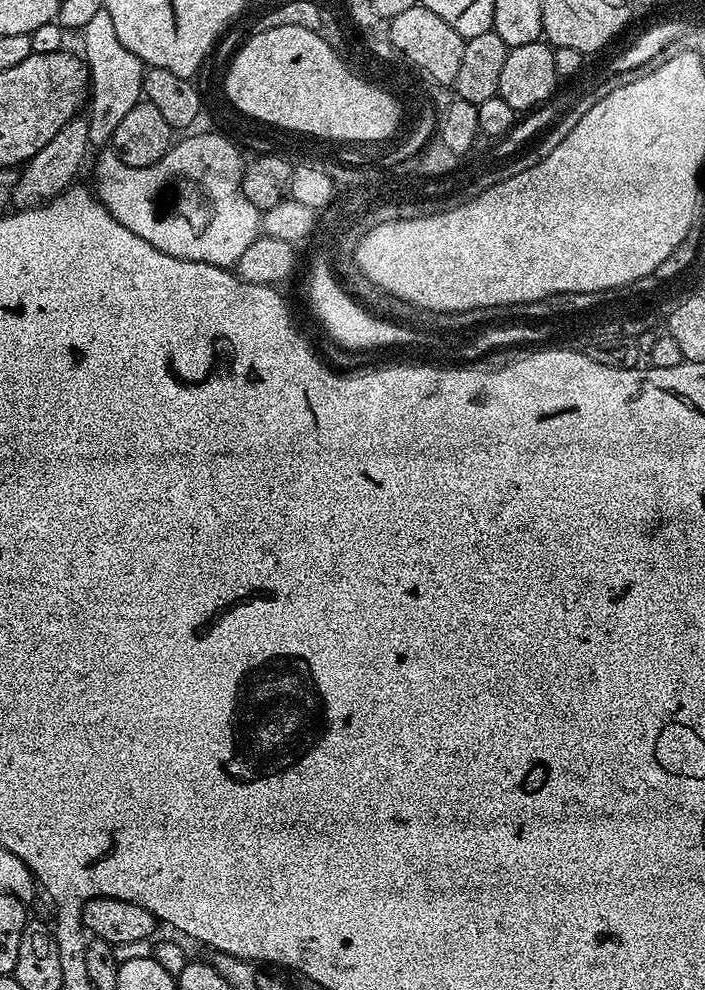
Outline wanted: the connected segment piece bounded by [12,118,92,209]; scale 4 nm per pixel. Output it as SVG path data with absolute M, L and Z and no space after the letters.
M77 118L66 122L34 158L30 158L27 164L19 169L20 177L14 186L12 195L12 204L17 209L37 208L39 204L47 204L58 194L62 194L66 189L77 183L80 167L84 164L84 155L87 154L88 148L92 144L90 130L88 129L88 120Z

